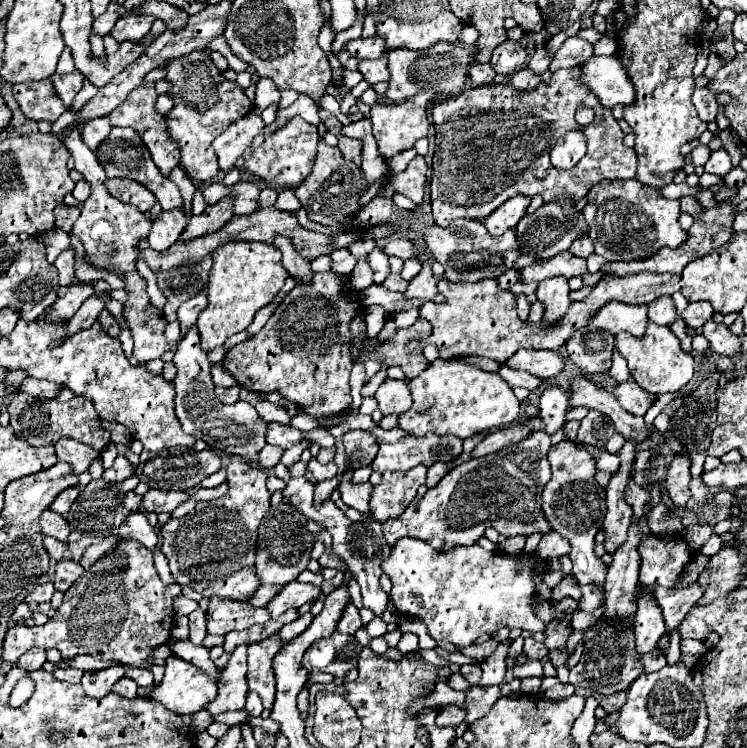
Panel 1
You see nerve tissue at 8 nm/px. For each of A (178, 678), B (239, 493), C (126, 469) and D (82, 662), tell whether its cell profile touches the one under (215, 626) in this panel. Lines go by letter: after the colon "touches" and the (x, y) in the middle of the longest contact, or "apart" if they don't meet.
A: apart
B: touches (228, 598)
C: apart
D: apart

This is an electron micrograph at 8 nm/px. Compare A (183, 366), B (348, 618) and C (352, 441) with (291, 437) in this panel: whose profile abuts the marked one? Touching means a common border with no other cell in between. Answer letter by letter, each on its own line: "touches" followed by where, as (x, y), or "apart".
A: touches (265, 433)
B: apart
C: apart

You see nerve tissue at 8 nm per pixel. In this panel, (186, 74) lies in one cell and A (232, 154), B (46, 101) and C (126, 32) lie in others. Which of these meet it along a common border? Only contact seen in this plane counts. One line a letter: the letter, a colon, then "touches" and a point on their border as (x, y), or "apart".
A: touches (221, 133)
B: apart
C: apart

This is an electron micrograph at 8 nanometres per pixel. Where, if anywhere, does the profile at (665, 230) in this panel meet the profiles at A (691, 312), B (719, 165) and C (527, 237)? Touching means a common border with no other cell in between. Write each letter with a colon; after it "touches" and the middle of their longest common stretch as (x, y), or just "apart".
A: apart
B: apart
C: touches (585, 222)

